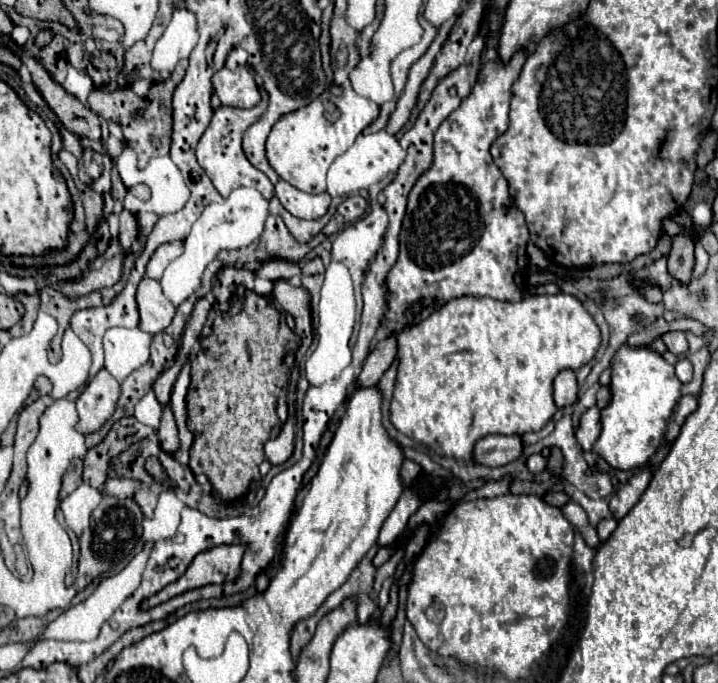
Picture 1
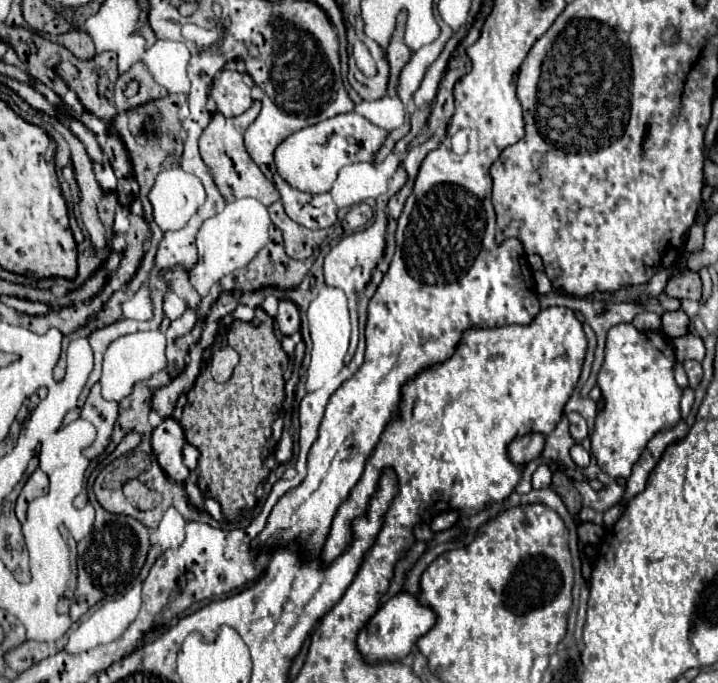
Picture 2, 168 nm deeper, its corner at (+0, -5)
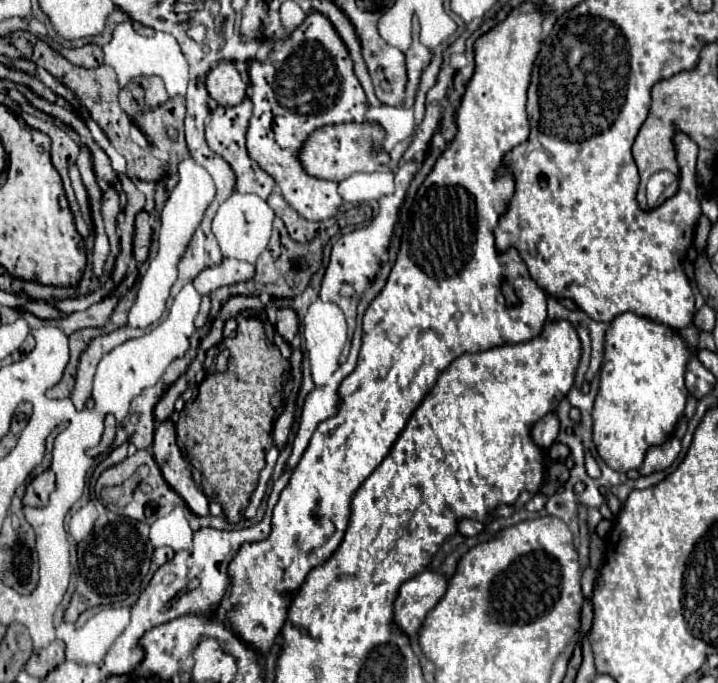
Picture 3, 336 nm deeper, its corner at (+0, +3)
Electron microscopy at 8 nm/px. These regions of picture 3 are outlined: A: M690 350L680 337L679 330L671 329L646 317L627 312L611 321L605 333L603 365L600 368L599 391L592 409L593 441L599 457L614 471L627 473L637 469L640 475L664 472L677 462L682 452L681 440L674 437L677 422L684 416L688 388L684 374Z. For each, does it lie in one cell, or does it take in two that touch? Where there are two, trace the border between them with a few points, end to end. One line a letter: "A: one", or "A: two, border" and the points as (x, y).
A: two, border (673, 437), (659, 444), (654, 444), (645, 453), (637, 469)

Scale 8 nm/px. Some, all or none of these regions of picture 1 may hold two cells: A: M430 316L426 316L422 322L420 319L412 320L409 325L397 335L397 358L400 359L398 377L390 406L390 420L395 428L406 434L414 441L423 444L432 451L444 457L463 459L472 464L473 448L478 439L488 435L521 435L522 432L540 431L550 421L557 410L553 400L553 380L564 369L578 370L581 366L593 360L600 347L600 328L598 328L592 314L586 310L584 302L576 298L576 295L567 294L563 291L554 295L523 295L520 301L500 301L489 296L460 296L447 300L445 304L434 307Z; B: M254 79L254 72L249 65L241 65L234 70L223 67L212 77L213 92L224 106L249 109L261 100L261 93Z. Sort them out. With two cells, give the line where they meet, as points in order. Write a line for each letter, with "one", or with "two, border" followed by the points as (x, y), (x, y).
A: one
B: one

